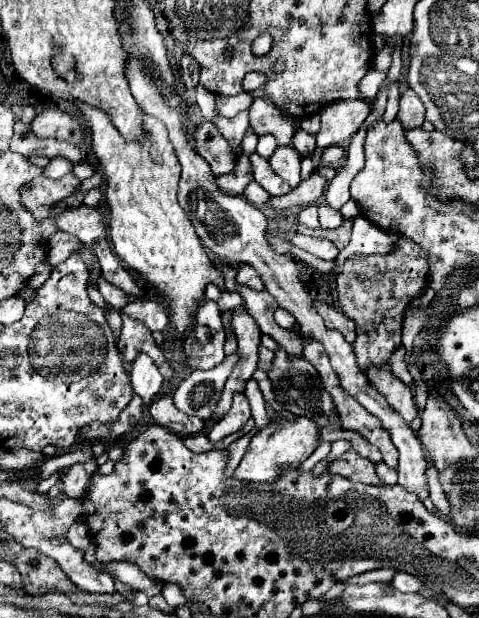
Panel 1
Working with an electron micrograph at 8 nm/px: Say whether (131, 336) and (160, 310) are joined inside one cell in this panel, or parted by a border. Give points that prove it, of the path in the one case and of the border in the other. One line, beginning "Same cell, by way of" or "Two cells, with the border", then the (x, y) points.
Two cells, with the border (121, 314), (126, 314), (128, 315), (128, 317), (131, 317), (136, 321), (141, 321), (152, 332)

